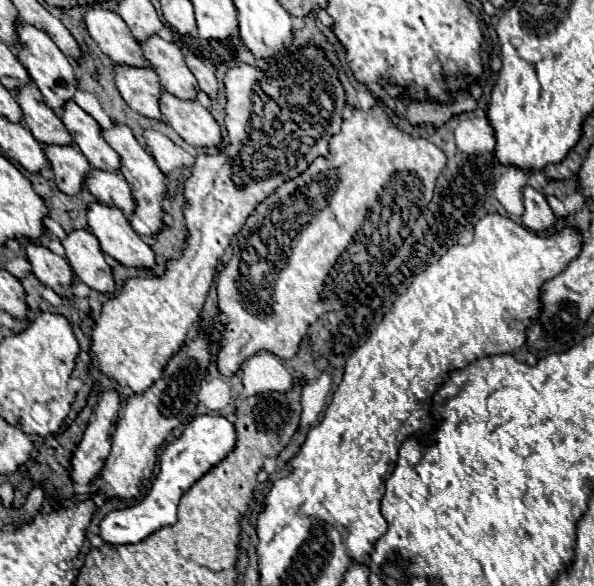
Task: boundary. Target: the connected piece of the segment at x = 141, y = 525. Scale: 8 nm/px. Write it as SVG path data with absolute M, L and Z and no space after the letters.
M196 415L184 433L166 445L160 457L160 473L142 501L124 509L108 513L100 523L100 537L112 545L140 543L154 531L176 523L176 507L180 497L212 467L216 467L236 445L236 429L222 415Z

